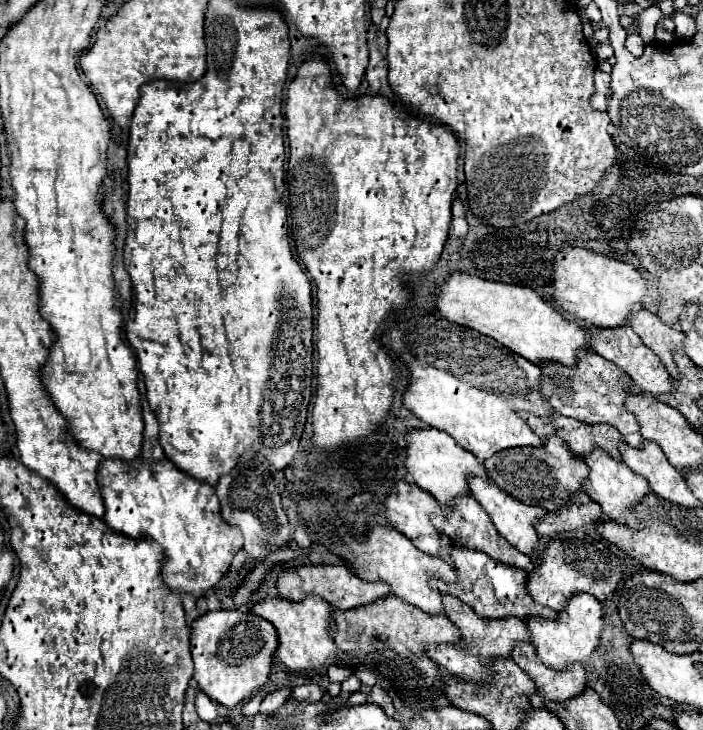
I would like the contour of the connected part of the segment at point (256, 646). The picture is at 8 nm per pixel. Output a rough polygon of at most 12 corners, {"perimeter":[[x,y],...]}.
{"perimeter":[[251,612],[191,624],[193,678],[227,708],[265,688],[273,624]]}

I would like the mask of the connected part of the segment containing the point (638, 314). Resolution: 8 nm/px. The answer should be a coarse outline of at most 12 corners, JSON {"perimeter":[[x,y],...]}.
{"perimeter":[[635,310],[627,324],[651,348],[671,378],[673,350],[685,334],[649,310]]}

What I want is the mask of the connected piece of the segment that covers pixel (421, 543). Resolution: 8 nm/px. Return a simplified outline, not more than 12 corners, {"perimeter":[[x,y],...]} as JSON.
{"perimeter":[[397,480],[385,498],[389,524],[419,550],[439,556],[431,514],[439,502]]}

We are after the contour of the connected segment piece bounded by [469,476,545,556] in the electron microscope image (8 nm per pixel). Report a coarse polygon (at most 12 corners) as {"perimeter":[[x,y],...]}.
{"perimeter":[[469,478],[469,492],[497,532],[519,552],[537,552],[533,522],[545,514],[497,488]]}

